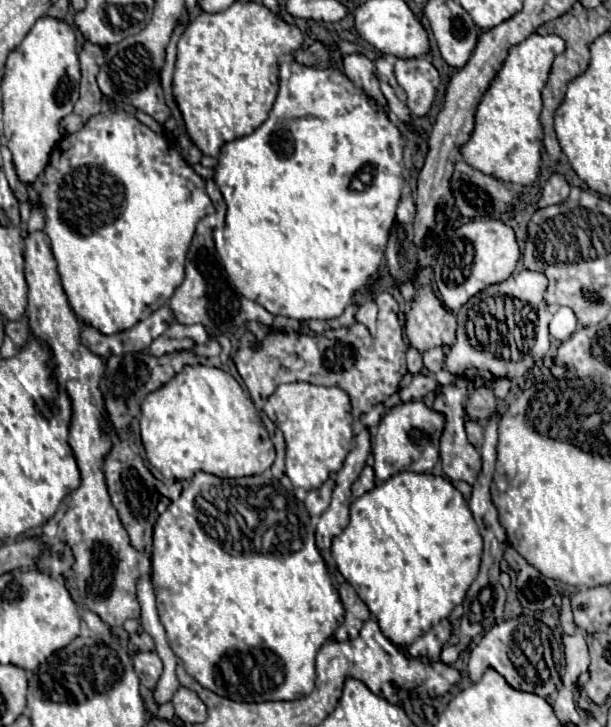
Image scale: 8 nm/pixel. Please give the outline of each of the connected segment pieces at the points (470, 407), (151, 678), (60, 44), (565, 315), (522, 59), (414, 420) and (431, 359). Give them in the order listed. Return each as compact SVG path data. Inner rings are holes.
M478 388L468 396L466 414L470 420L486 422L496 412L496 398L494 392L488 388Z
M136 652L134 654L134 670L138 672L138 678L142 686L148 690L154 690L160 674L162 674L162 662L156 652Z
M52 16L38 18L22 44L8 54L2 78L2 134L8 138L16 172L22 182L34 182L36 176L46 168L52 150L62 138L58 124L72 112L76 100L80 98L78 86L80 64L74 30L66 20Z
M560 308L550 322L550 336L554 336L560 342L568 340L574 334L576 326L578 326L578 320L574 312L570 308Z
M532 34L514 46L484 94L476 110L476 126L470 142L462 146L462 158L482 174L494 176L514 186L534 186L542 166L542 88L550 76L552 62L566 50L566 42L556 34Z
M406 402L406 404L398 404L394 406L382 420L380 420L380 428L372 446L372 454L374 454L374 474L376 480L386 482L390 476L404 472L406 468L410 472L428 472L432 470L432 466L438 462L438 440L444 428L444 416L430 410L424 402Z
M434 348L434 350L428 350L422 354L424 356L424 366L430 374L436 374L438 370L444 368L444 352L442 348Z

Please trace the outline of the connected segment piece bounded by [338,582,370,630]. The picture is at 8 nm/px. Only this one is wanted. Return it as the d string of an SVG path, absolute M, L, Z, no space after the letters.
M344 582L338 588L338 594L340 594L340 600L344 604L346 626L360 630L362 624L370 618L370 610L366 608L366 604L362 604L360 596L354 592L354 588L348 582Z

